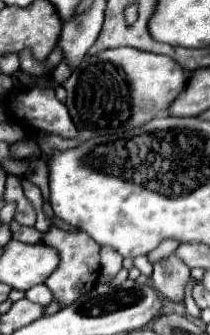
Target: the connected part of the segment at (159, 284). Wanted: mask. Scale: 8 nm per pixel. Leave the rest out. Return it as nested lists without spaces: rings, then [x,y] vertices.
[[[170,255],[168,259],[154,263],[152,285],[168,301],[174,303],[184,301],[184,289],[188,279],[190,279],[190,269],[176,255]]]

